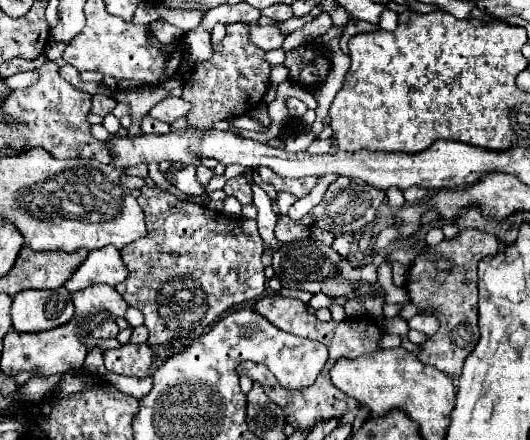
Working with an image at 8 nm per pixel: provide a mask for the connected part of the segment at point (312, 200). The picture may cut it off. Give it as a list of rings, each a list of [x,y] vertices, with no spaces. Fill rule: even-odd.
[[[335,174],[322,176],[322,178],[318,180],[318,184],[312,188],[312,192],[310,192],[308,196],[296,200],[296,202],[290,206],[290,210],[288,210],[288,218],[290,218],[292,222],[300,222],[302,216],[308,214],[308,212],[310,212],[320,200],[322,200],[322,196],[324,196],[328,184],[330,184],[332,180],[336,180],[338,177],[339,176],[336,176]]]

